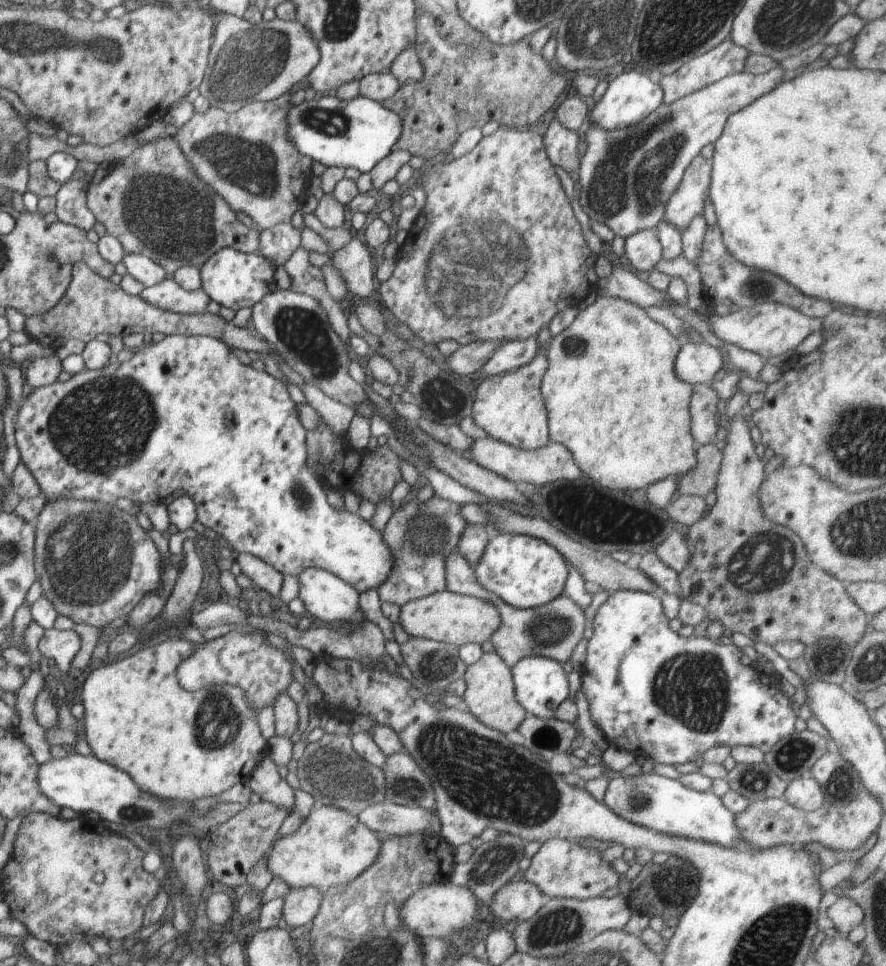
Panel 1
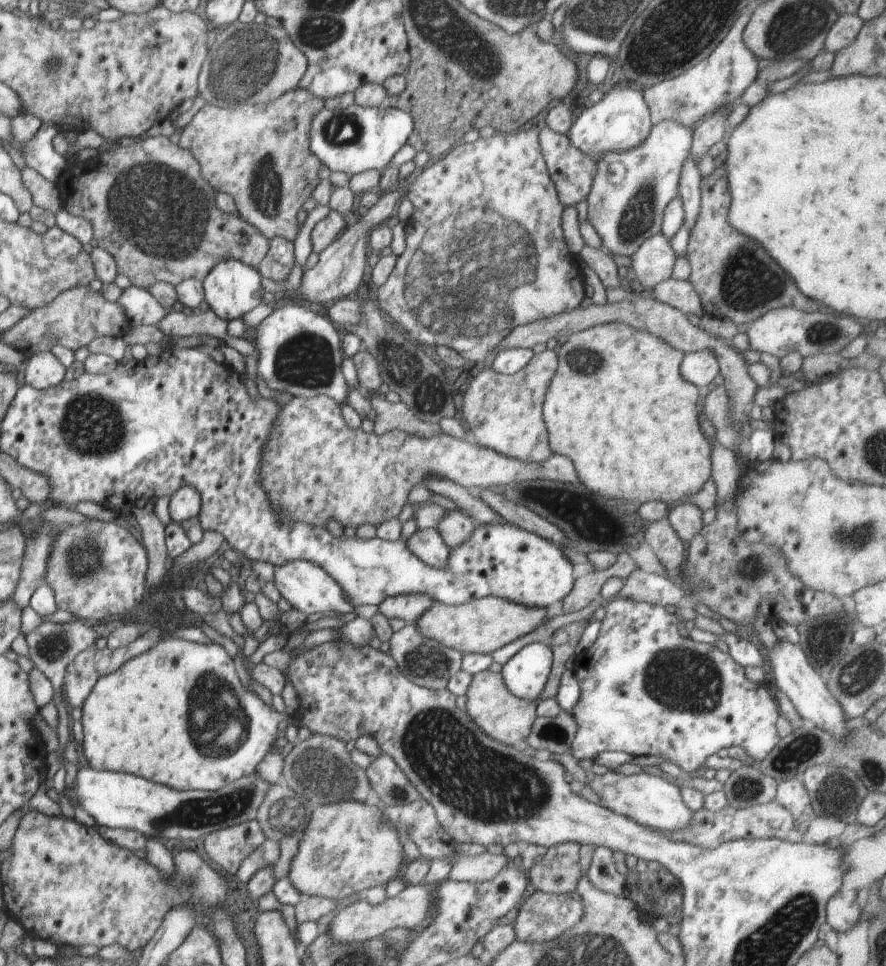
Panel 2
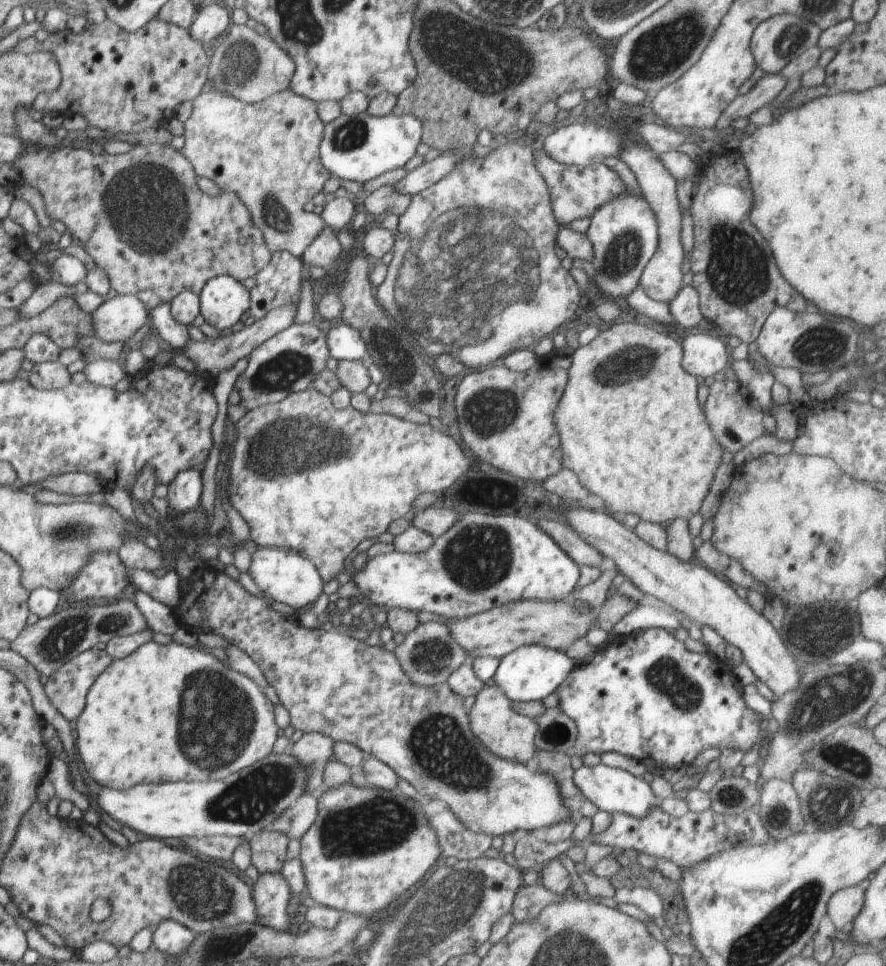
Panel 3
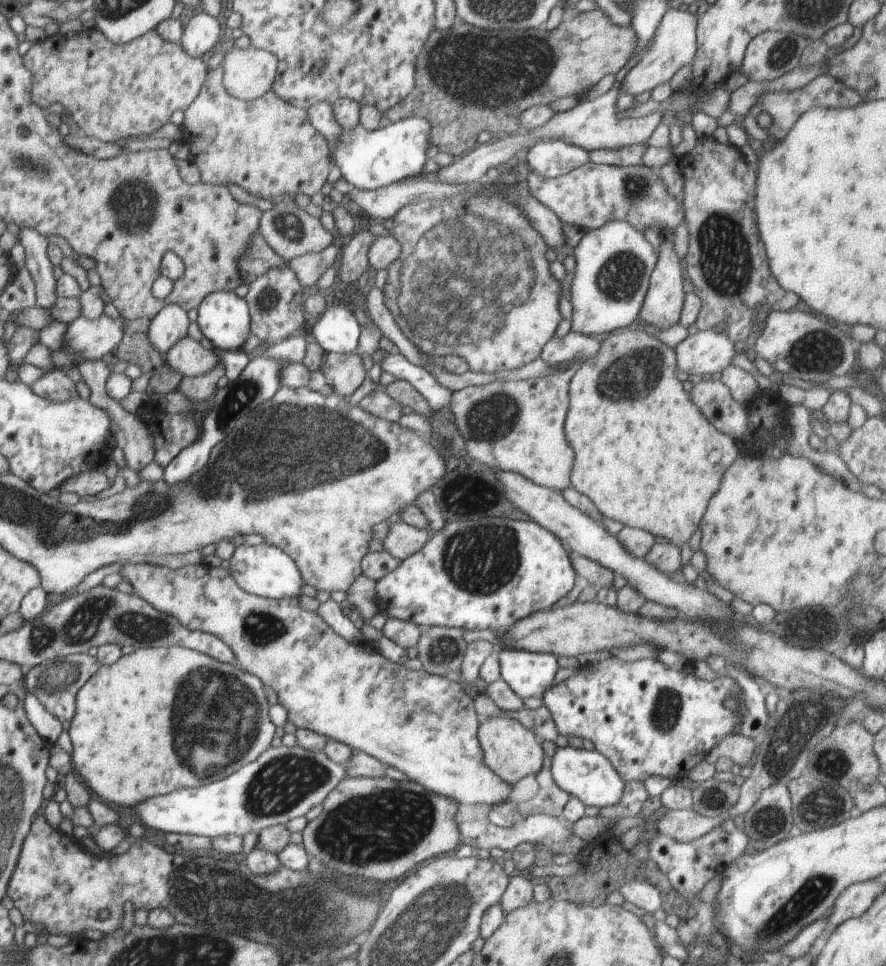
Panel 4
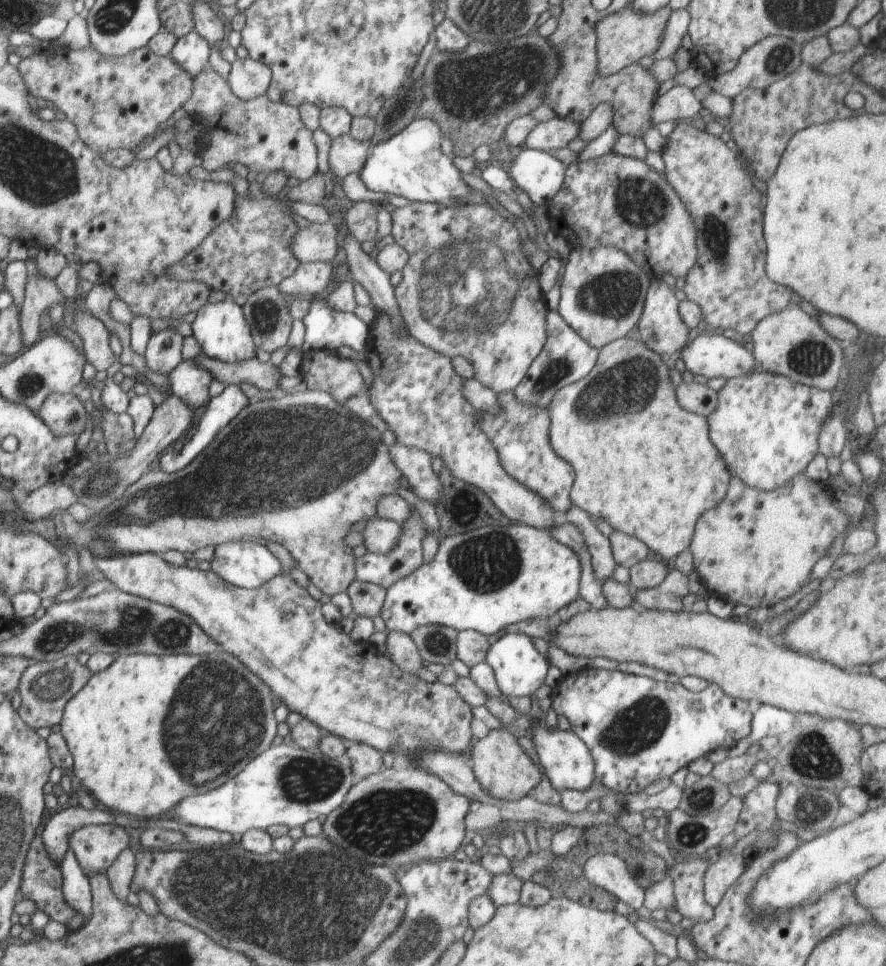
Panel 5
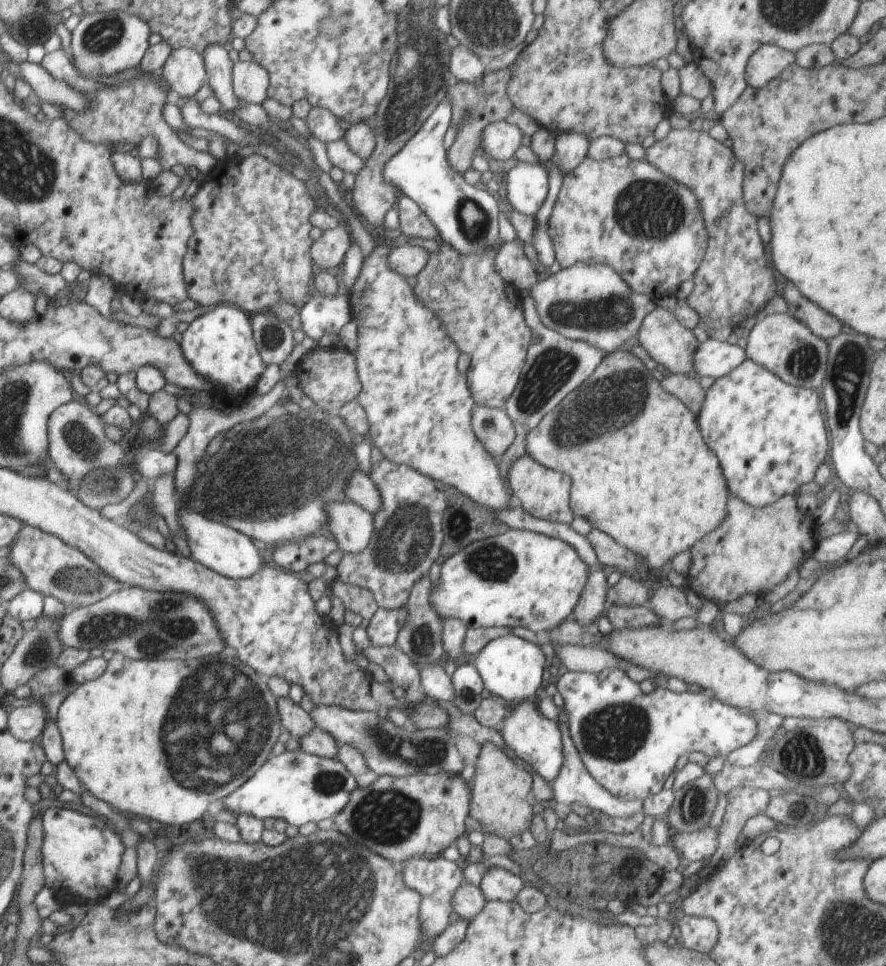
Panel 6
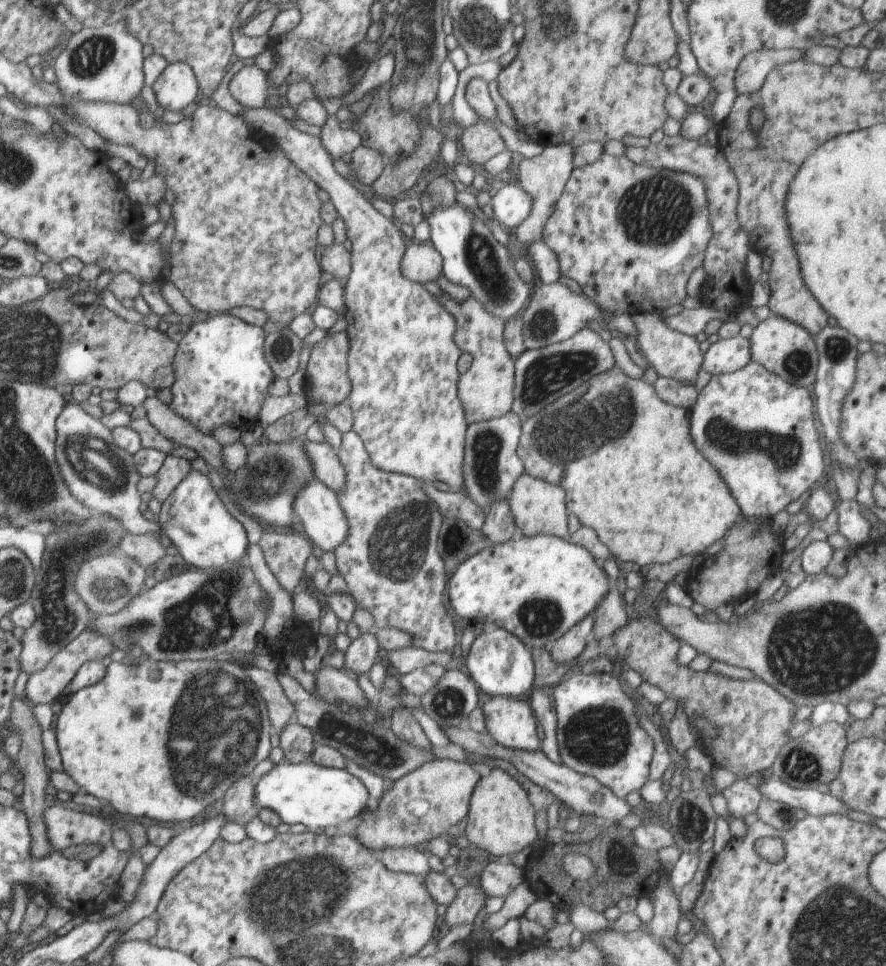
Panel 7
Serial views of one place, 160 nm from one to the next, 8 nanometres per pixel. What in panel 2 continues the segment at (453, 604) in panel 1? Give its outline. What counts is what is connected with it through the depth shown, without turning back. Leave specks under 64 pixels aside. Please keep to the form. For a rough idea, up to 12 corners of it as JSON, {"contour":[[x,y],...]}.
{"contour":[[498,597],[434,603],[417,627],[491,655],[548,616]]}

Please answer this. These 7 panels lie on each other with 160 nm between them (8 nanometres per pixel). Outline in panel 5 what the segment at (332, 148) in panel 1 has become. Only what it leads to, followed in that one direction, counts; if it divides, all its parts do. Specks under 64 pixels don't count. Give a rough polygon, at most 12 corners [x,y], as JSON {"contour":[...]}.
{"contour":[[417,117],[372,147],[359,176],[372,192],[449,209],[477,192]]}

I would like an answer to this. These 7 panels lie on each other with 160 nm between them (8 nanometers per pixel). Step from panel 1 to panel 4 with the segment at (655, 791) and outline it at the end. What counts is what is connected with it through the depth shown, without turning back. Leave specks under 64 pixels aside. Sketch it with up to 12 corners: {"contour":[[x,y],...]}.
{"contour":[[556,747],[558,788],[585,806],[612,806],[626,784],[595,749]]}

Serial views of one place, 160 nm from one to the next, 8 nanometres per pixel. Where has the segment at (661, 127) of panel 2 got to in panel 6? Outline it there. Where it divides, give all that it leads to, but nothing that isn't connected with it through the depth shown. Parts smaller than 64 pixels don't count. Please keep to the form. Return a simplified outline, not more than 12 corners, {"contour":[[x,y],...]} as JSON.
{"contour":[[606,263],[529,292],[539,319],[606,354],[657,305]]}

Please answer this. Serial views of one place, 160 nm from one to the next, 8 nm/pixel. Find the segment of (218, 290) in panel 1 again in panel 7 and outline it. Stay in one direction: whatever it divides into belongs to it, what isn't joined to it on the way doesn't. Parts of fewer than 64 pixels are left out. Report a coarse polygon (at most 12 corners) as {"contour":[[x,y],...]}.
{"contour":[[228,313],[175,352],[170,410],[205,435],[258,423],[265,331]]}

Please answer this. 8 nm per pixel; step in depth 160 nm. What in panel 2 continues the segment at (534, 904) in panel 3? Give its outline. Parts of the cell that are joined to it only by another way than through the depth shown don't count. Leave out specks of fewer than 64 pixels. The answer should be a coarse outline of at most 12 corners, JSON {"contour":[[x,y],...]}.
{"contour":[[531,889],[513,917],[515,938],[552,941],[578,924],[578,892]]}

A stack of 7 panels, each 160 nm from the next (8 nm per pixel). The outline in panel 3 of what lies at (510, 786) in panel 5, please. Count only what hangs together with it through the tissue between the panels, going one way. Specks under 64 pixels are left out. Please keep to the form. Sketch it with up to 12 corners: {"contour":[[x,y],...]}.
{"contour":[[496,684],[469,712],[471,731],[498,758],[536,758],[537,724]]}

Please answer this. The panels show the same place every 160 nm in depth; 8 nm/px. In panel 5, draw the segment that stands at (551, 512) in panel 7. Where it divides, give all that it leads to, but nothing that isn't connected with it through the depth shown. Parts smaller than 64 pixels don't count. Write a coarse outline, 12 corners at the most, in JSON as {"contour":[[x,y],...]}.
{"contour":[[498,395],[475,410],[503,469],[564,515],[575,470],[549,441],[549,406]]}

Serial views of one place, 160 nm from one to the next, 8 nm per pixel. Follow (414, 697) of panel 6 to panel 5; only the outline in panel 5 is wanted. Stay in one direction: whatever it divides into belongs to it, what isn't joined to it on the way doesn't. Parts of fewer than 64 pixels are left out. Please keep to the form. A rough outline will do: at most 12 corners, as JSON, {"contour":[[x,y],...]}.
{"contour":[[389,632],[386,656],[416,675],[423,658],[413,638]]}

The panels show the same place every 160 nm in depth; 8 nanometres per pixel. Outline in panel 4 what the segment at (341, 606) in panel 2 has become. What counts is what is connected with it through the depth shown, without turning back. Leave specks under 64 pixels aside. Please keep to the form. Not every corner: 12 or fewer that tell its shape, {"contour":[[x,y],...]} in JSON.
{"contour":[[266,542],[235,547],[228,572],[247,593],[300,598],[296,563]]}

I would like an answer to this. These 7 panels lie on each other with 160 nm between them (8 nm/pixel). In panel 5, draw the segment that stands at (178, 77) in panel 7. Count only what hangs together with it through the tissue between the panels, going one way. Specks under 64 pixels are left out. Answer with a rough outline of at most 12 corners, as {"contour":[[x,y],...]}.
{"contour":[[196,30],[170,56],[193,78],[209,65],[210,45]]}

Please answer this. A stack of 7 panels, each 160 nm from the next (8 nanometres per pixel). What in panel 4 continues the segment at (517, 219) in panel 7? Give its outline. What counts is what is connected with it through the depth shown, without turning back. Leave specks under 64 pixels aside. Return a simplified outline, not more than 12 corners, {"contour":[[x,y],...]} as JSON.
{"contour":[[567,142],[528,149],[530,173],[555,179],[590,161]]}

